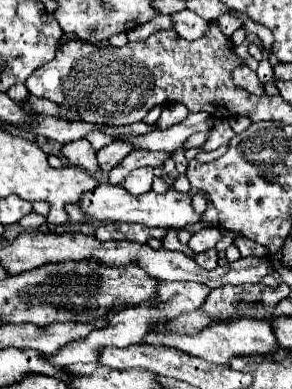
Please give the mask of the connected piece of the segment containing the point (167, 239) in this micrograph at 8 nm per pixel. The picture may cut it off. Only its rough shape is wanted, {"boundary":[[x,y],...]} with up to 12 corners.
{"boundary":[[169,229],[163,237],[163,247],[181,251],[191,256],[187,245],[179,243],[175,229]]}

